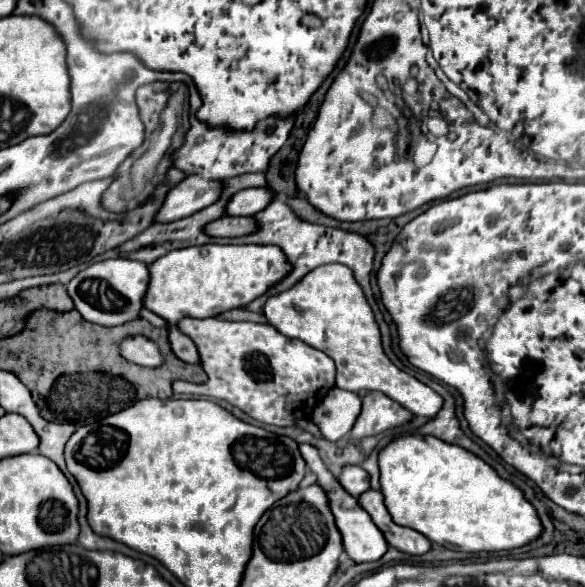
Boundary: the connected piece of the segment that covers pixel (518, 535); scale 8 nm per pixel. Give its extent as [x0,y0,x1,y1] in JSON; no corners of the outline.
[378,435,542,553]

